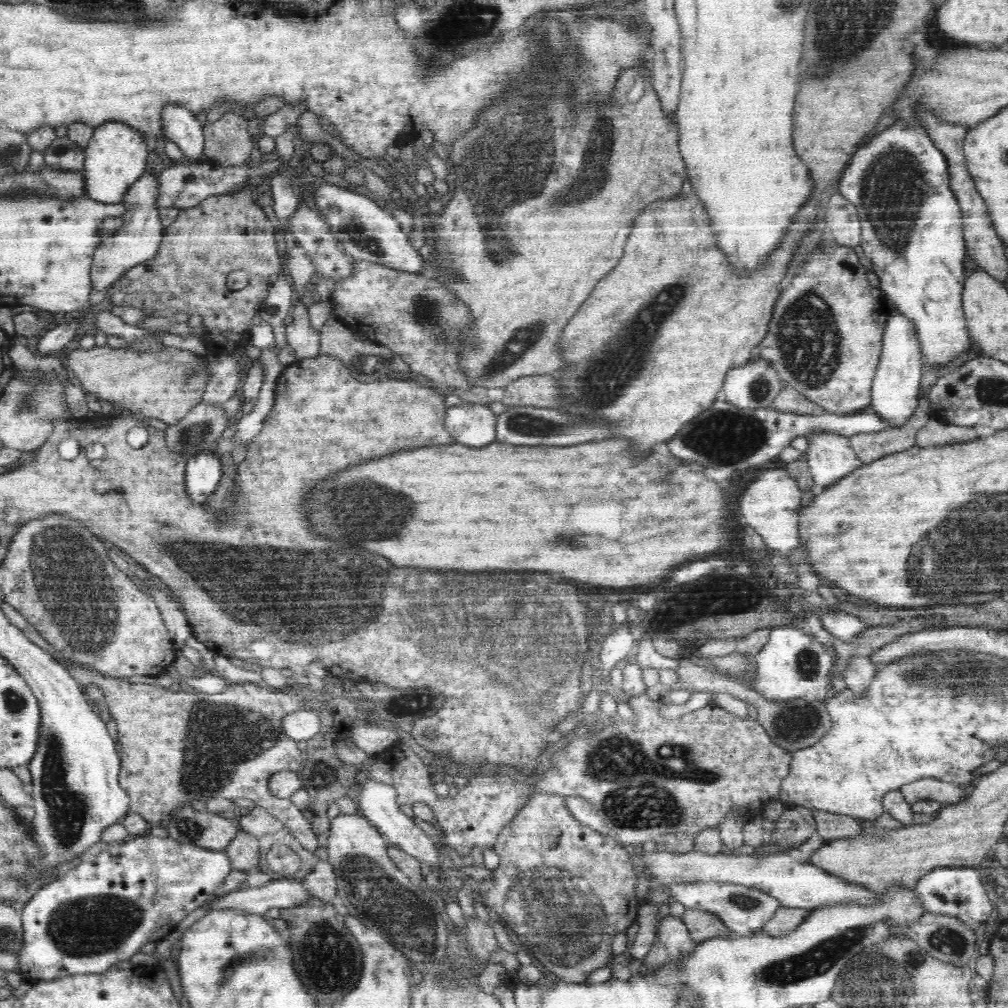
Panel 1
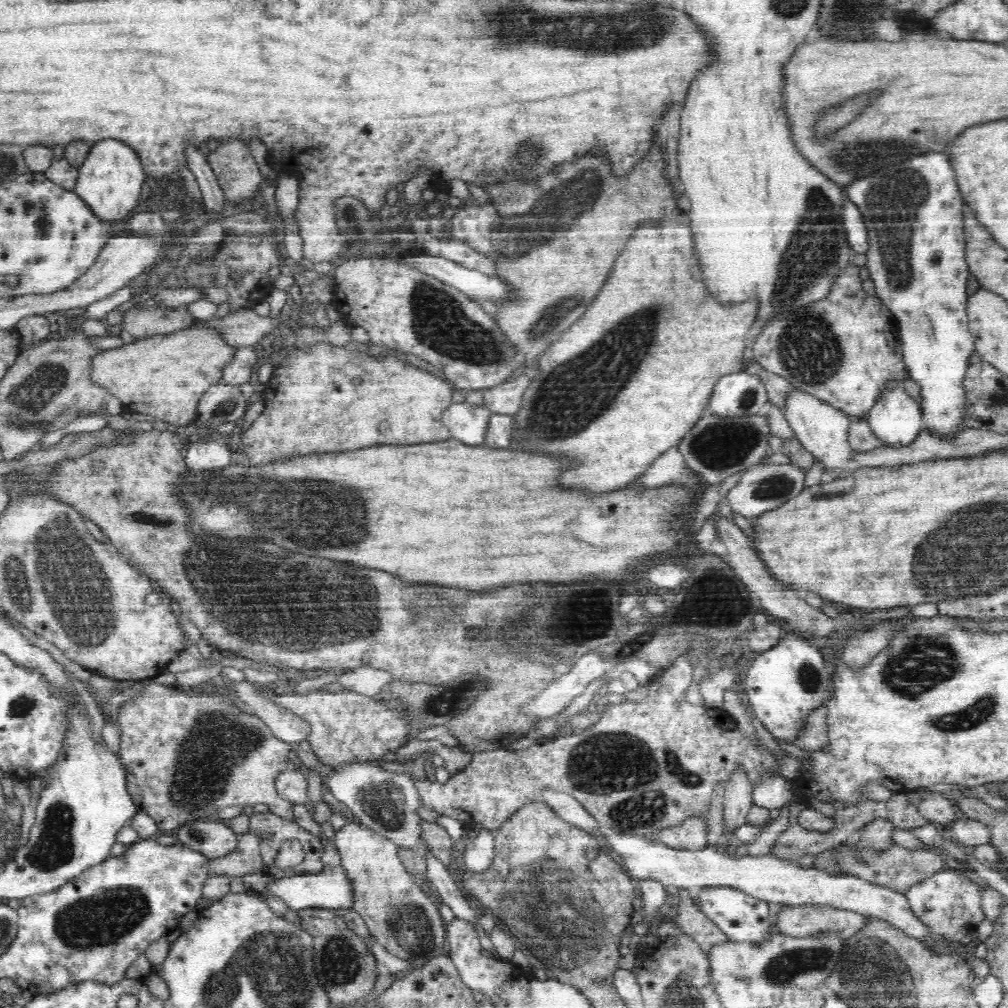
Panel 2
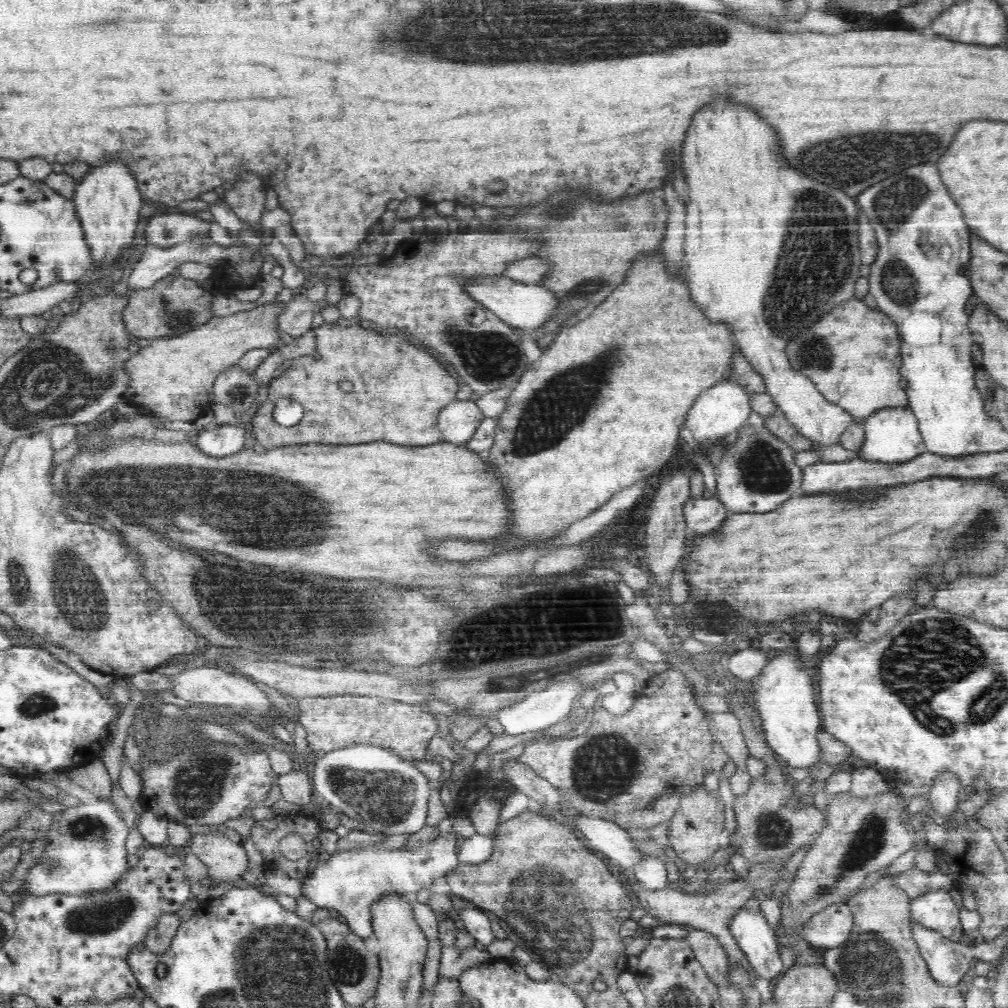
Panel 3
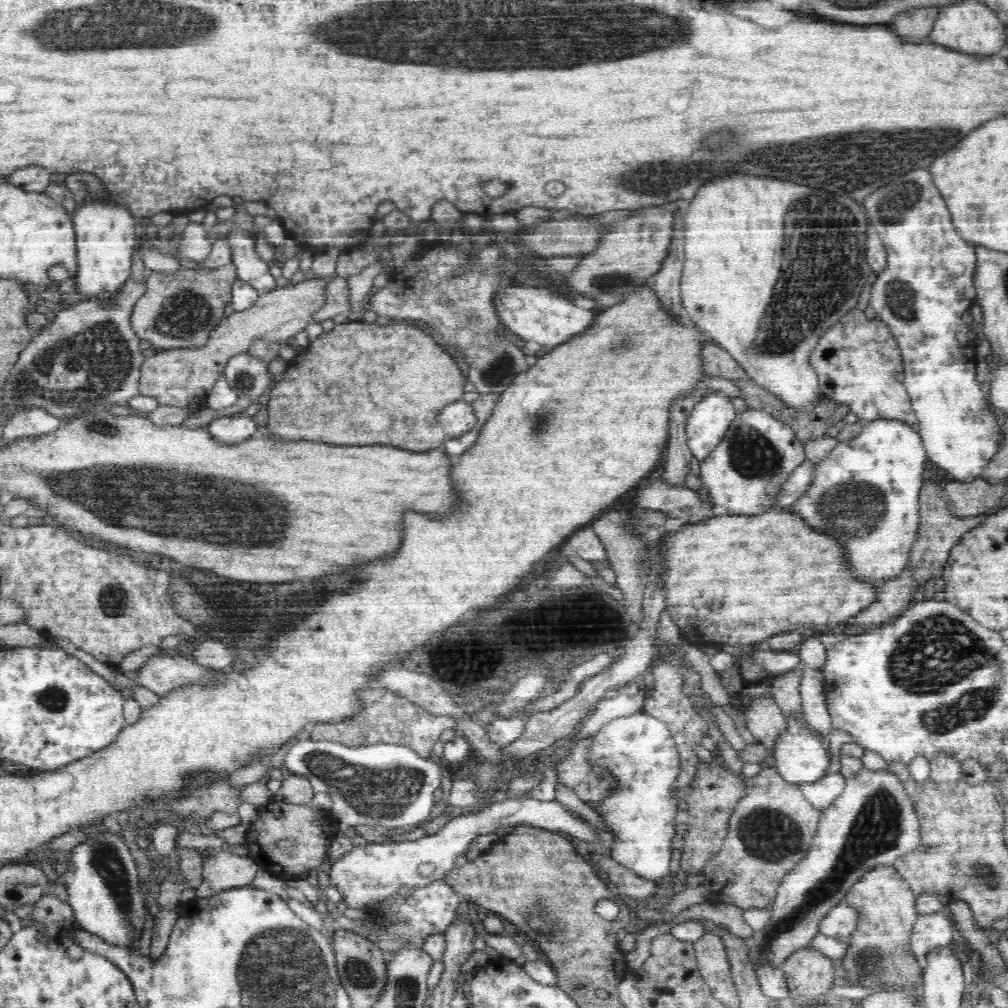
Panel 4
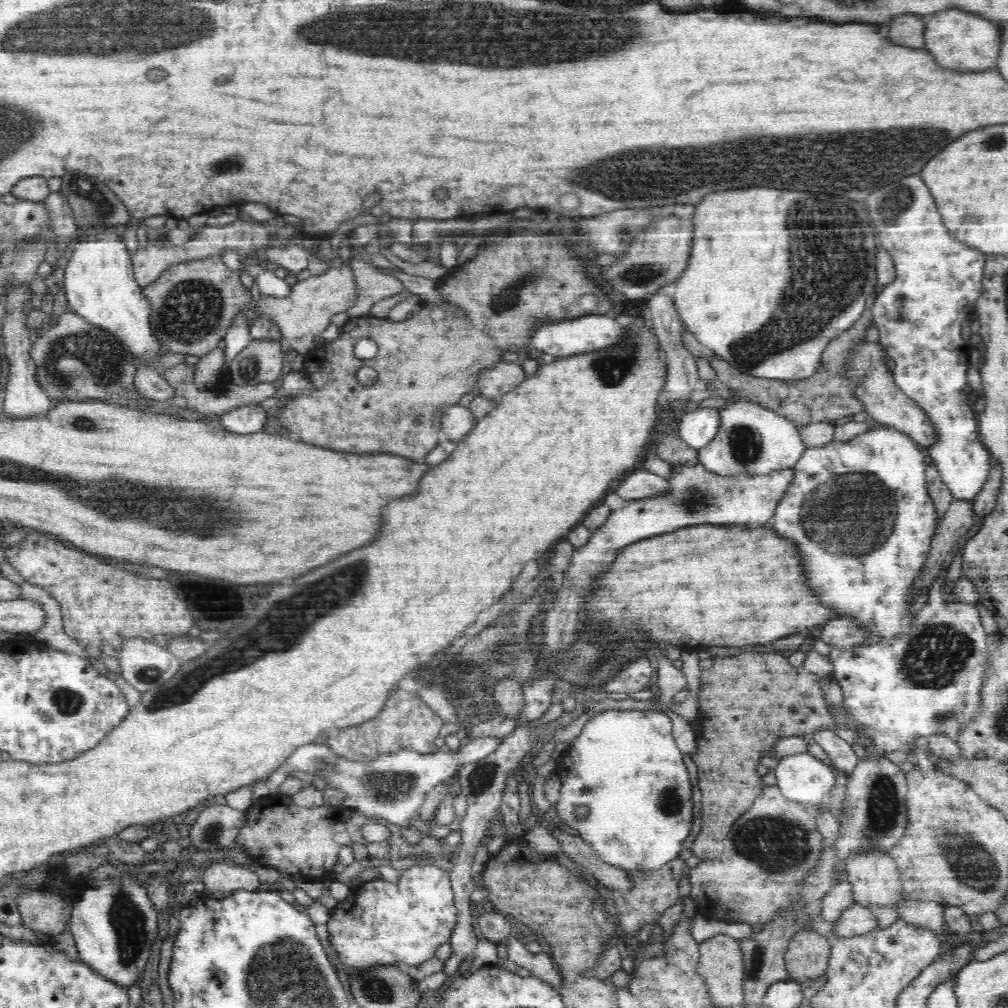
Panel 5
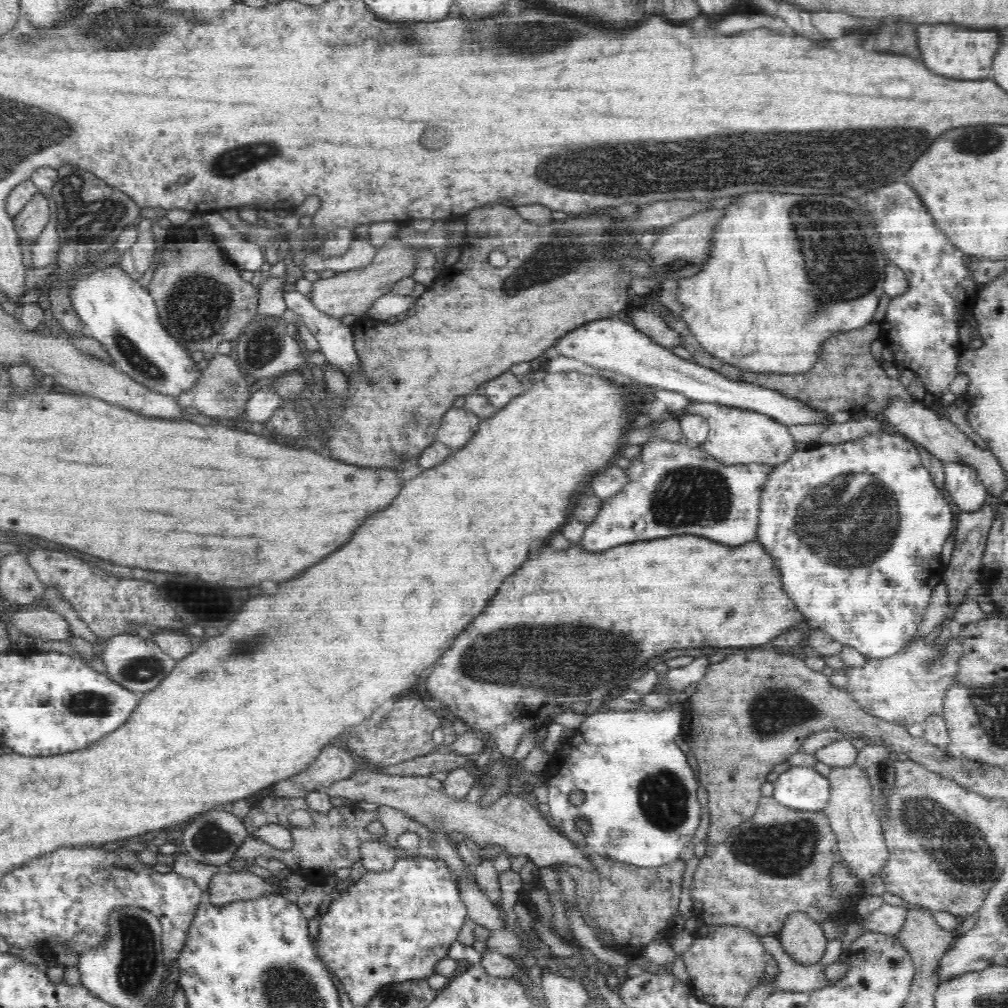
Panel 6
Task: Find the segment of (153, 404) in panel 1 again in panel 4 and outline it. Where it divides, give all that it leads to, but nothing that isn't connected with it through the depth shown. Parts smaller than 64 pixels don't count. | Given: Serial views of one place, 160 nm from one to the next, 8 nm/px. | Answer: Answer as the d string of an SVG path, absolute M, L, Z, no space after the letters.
M315 277L296 285L261 293L250 308L234 311L224 317L218 328L210 334L210 342L204 347L190 350L162 349L153 356L145 357L141 366L141 395L154 397L160 405L174 405L178 408L190 406L196 398L205 400L218 376L223 374L228 360L247 352L254 342L292 343L294 336L311 322L314 311L324 304L325 288L329 282L330 278Z

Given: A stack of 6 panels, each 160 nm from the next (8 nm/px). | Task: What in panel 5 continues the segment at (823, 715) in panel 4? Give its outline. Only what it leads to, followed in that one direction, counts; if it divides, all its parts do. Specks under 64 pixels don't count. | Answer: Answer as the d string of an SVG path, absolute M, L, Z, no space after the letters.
M820 730L812 733L813 739L822 747L835 769L850 774L858 764L858 756L850 744L838 737L833 730Z

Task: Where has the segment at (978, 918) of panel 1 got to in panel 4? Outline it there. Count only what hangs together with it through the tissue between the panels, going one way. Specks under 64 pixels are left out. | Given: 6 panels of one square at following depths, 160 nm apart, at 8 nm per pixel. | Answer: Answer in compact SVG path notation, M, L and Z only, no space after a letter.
M947 907L938 914L918 915L912 928L912 934L910 934L910 951L914 953L916 959L924 959L925 954L928 954L933 948L950 944L954 940L954 929L954 922L952 922L952 918L947 912Z

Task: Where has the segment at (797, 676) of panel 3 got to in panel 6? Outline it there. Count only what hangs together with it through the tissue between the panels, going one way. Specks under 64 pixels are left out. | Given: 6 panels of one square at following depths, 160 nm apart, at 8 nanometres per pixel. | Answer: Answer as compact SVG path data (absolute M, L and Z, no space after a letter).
M791 766L778 775L774 799L796 811L822 811L830 798L830 781L814 767Z

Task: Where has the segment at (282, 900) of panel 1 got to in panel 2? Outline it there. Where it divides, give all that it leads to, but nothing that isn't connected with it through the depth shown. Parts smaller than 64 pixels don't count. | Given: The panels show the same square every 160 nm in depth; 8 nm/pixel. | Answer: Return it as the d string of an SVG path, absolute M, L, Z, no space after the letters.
M344 865L334 866L334 868L326 866L316 874L302 873L293 877L274 879L257 896L268 900L268 894L283 900L290 910L299 911L310 907L354 910L354 884L348 873L345 872Z

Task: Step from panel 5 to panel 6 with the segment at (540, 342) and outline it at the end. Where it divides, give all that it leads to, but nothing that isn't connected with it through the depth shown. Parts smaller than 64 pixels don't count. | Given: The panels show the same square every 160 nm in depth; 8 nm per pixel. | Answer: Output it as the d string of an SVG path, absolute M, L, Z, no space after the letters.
M610 317L583 324L558 340L554 346L547 348L541 356L548 360L554 354L575 358L595 368L620 372L646 388L673 390L698 403L716 403L756 411L784 425L830 424L831 415L827 412L818 412L799 400L788 398L763 386L730 380L693 360L678 357L671 349L660 346L631 323L618 318Z

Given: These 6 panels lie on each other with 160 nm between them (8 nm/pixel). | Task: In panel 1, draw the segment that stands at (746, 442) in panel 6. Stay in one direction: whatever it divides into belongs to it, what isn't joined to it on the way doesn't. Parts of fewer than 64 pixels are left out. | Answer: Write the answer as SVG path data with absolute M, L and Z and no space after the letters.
M766 470L766 474L752 482L748 490L740 496L740 514L746 520L746 524L760 534L770 550L774 550L780 556L788 556L794 548L798 548L798 534L794 534L794 514L801 496L802 491L792 473L784 470Z

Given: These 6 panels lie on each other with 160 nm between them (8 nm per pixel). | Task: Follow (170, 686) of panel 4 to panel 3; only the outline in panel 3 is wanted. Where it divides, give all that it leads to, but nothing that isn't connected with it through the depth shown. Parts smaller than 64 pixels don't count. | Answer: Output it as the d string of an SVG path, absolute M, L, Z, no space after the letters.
M212 662L202 667L186 669L172 677L174 681L174 687L170 689L172 694L181 699L189 700L192 703L200 702L217 706L250 708L263 712L266 706L272 702L269 694L247 676L240 672L227 673Z

